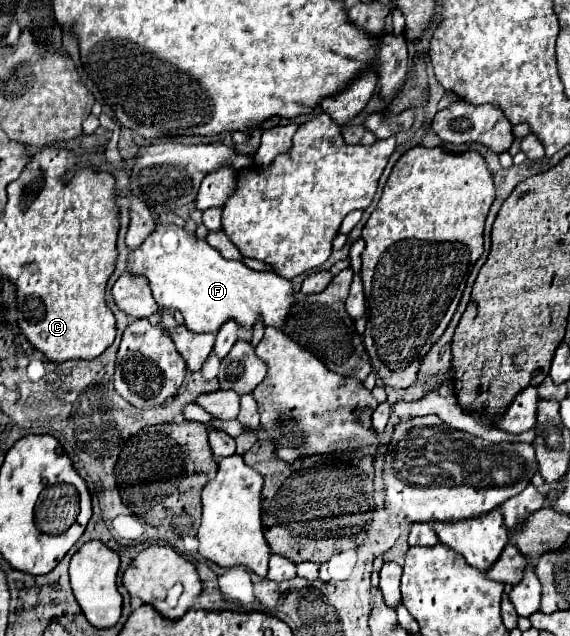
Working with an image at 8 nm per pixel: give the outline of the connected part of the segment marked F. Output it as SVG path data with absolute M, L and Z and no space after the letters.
M158 223L152 237L132 251L130 261L130 271L150 281L158 305L182 311L192 333L216 333L230 319L250 331L256 321L262 321L264 327L282 327L296 303L288 279L272 271L252 271L240 261L228 261L206 241L198 241L196 235L172 223Z

